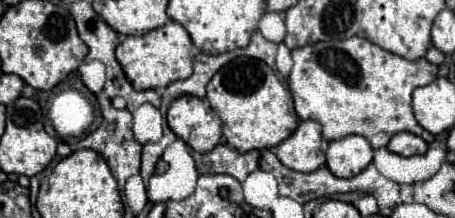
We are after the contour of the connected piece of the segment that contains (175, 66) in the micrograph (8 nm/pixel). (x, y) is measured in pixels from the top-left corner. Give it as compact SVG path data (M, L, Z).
M169 20L165 26L151 30L143 36L127 36L117 46L117 60L135 90L155 90L191 76L193 42L189 38L189 32L179 22Z

